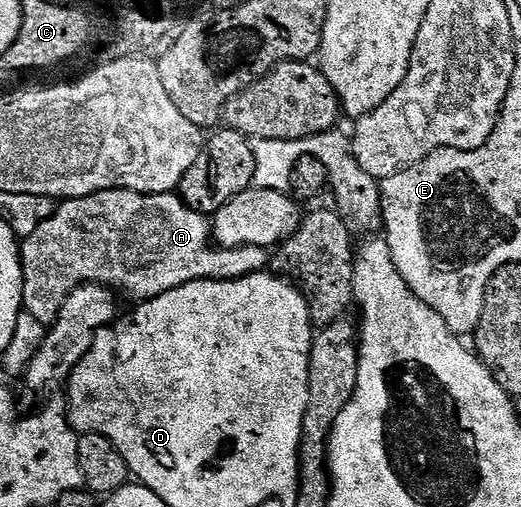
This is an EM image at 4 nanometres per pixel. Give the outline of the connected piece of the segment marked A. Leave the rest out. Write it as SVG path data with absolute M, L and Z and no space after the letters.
M109 187L87 197L63 200L54 213L32 231L32 235L24 238L20 248L22 308L44 327L53 325L68 294L82 285L105 285L119 294L135 297L135 302L145 303L164 295L164 291L193 281L231 281L261 273L268 265L267 250L261 245L223 249L212 243L212 225L207 214L190 208L177 192L137 193L131 189Z

